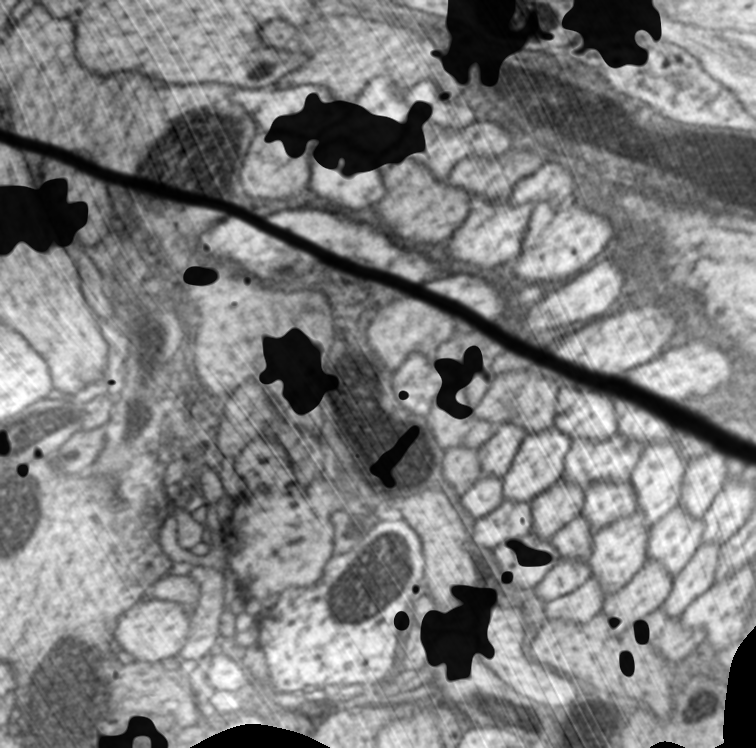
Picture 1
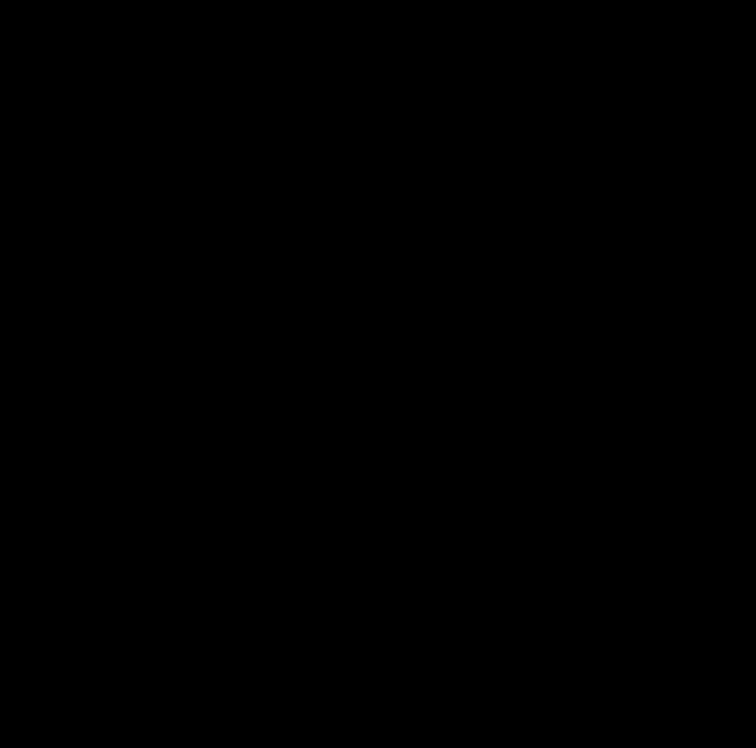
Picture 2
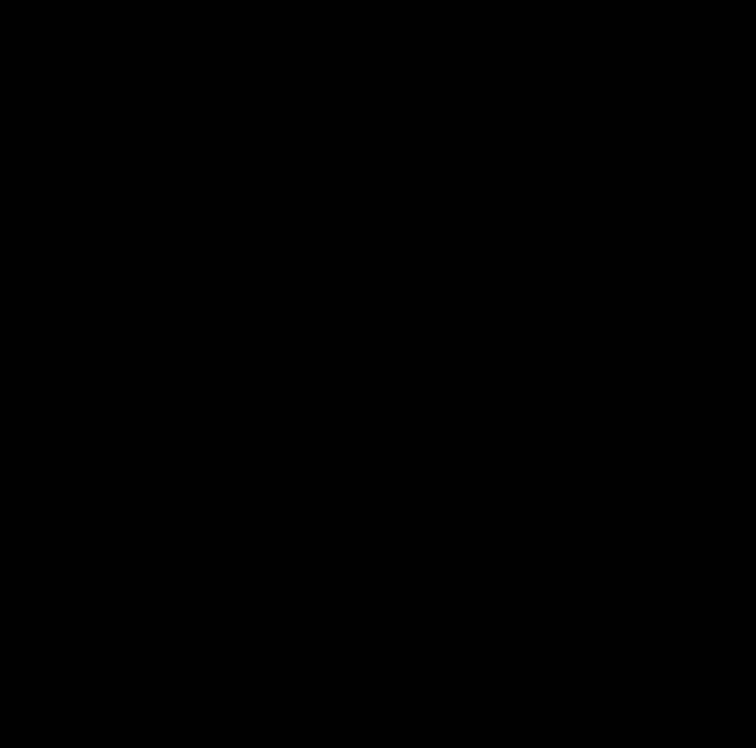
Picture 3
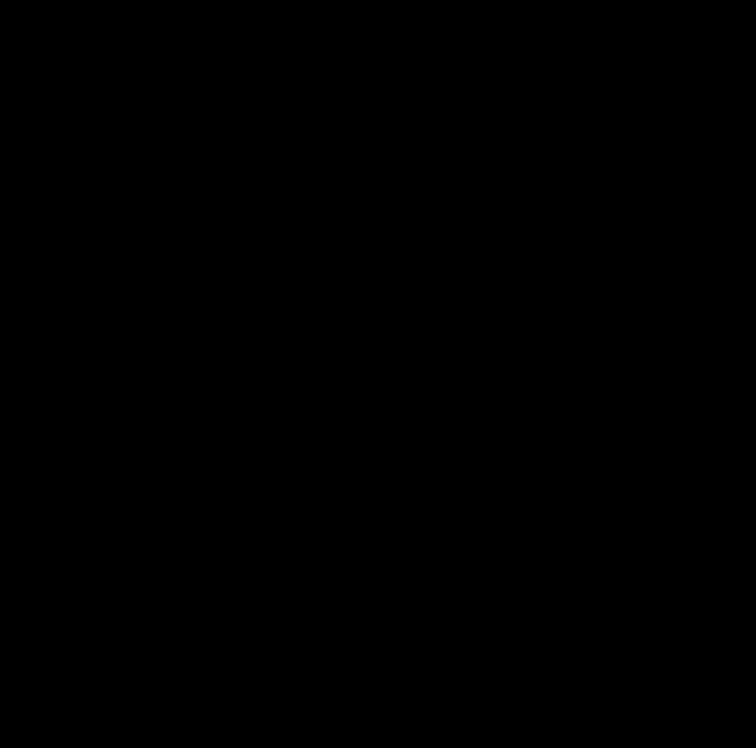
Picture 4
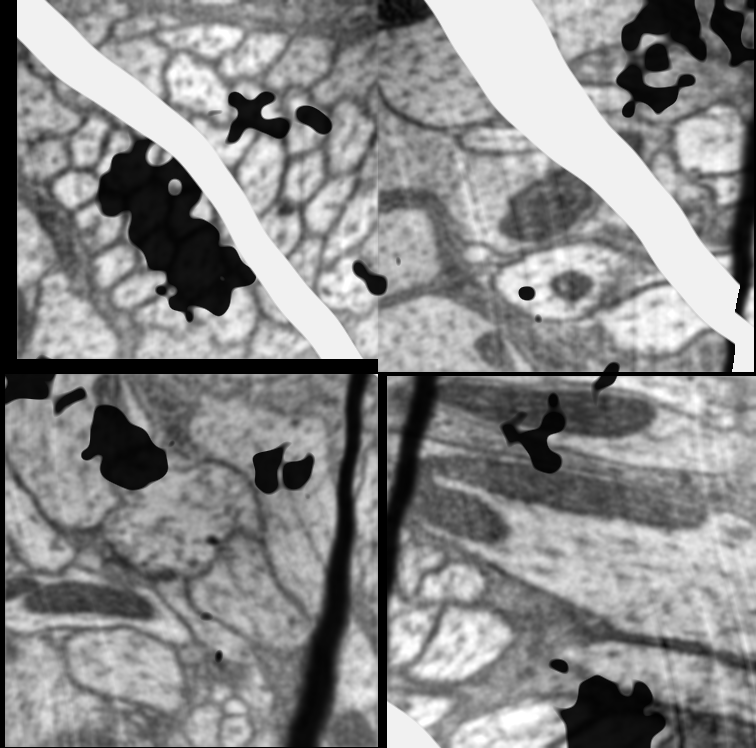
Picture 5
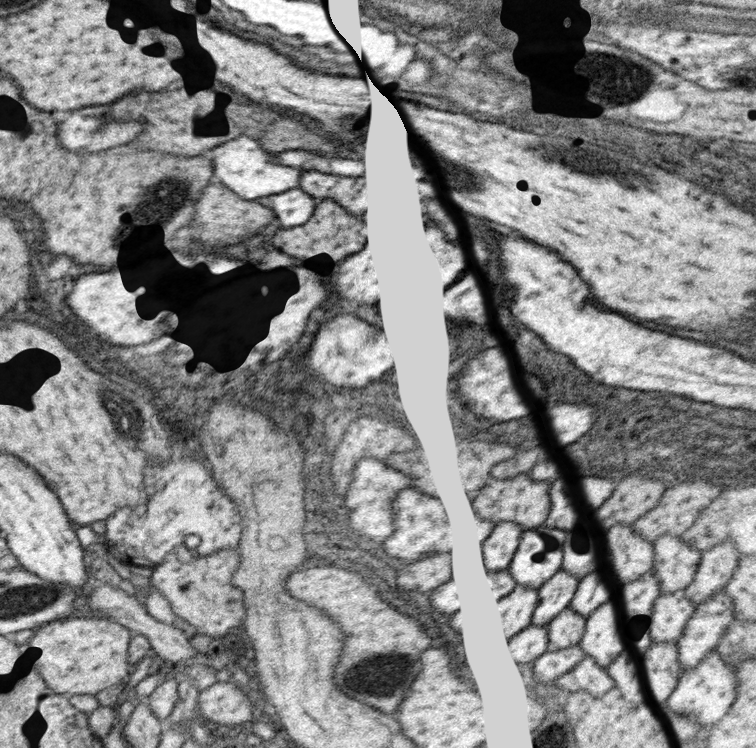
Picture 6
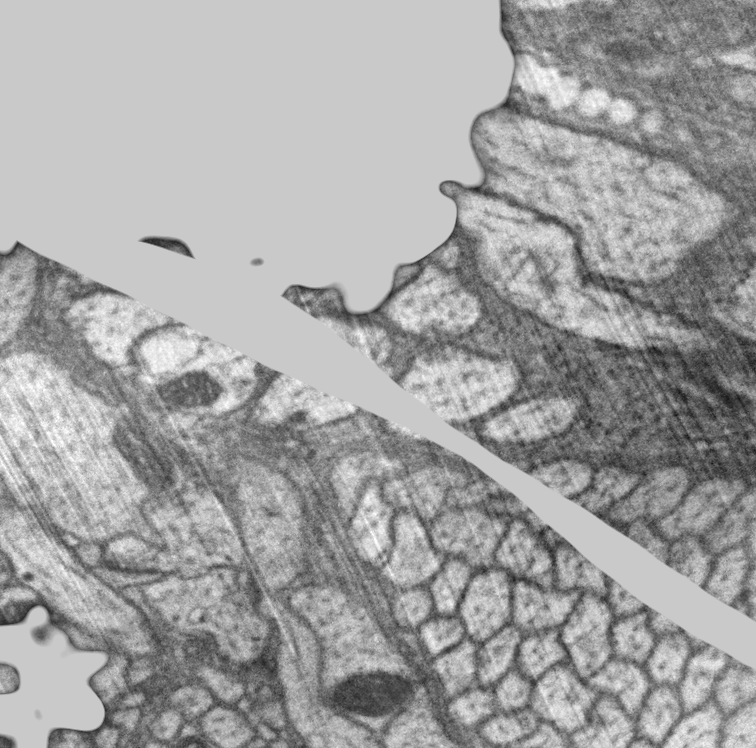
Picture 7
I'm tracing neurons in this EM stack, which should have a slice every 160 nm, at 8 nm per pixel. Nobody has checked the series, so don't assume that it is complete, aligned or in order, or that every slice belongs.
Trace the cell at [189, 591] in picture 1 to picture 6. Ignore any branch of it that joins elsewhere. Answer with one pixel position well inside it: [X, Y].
[143, 734]

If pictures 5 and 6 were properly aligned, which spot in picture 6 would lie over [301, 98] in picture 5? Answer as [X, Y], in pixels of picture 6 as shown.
[633, 516]

